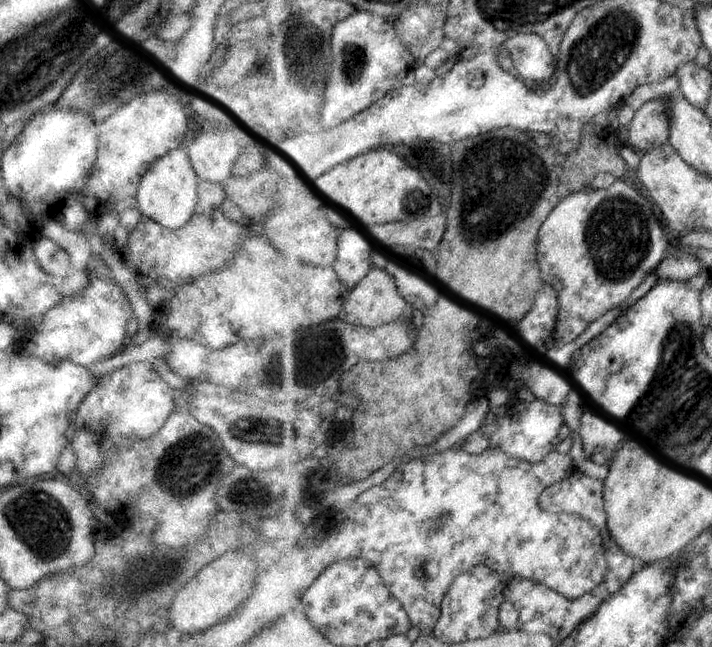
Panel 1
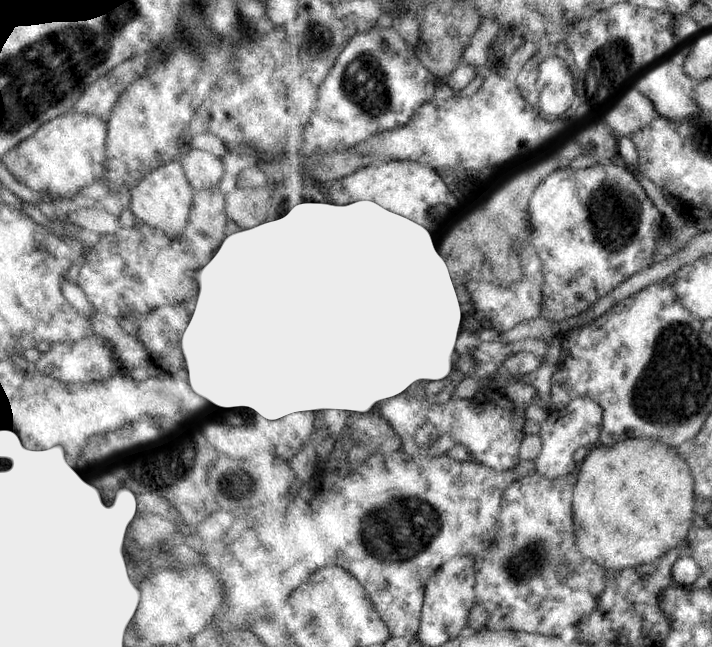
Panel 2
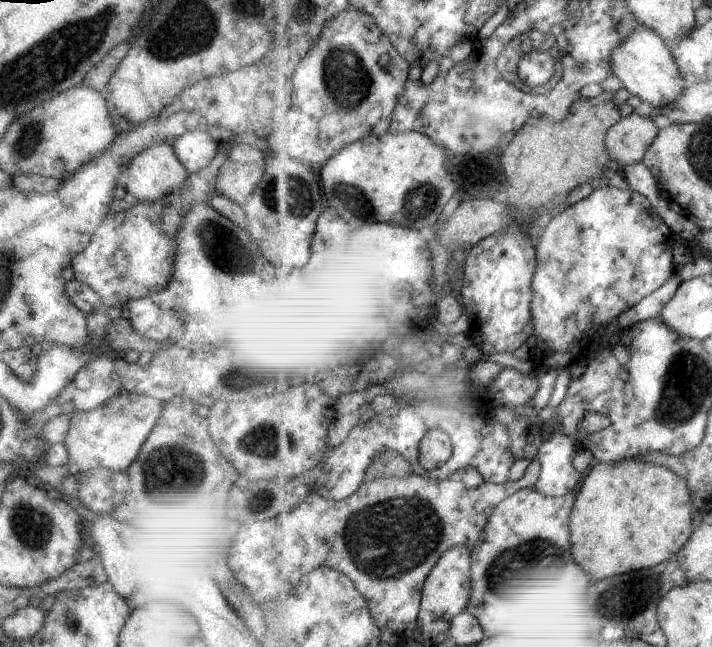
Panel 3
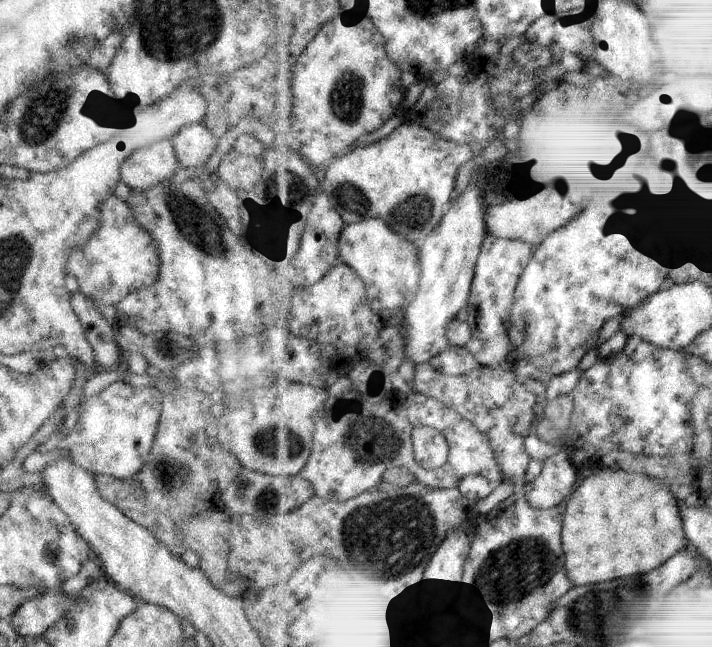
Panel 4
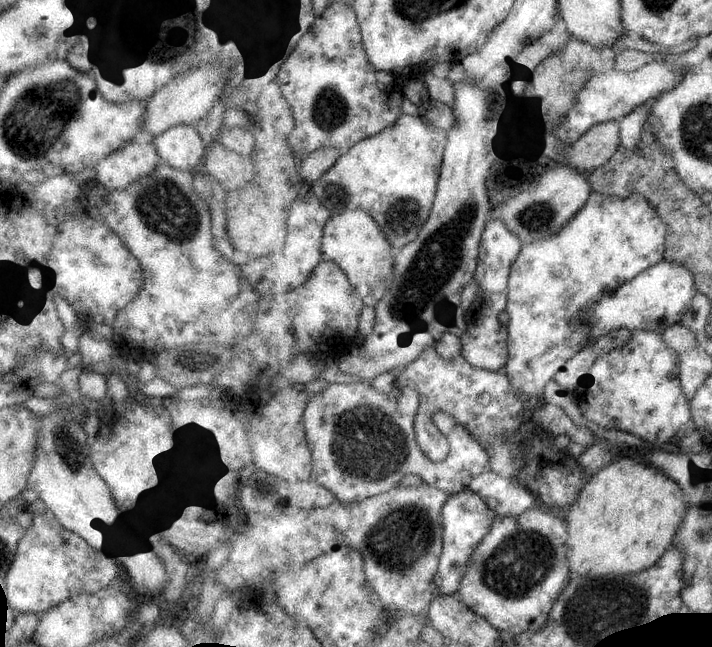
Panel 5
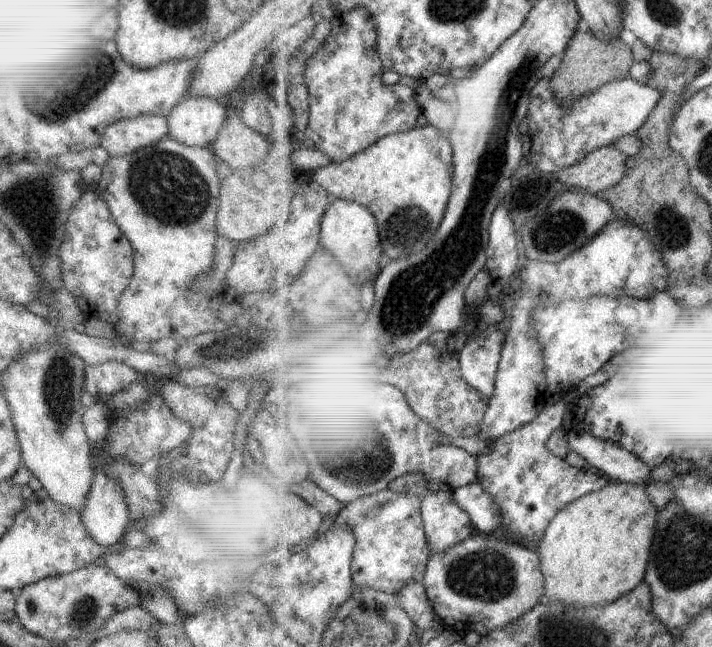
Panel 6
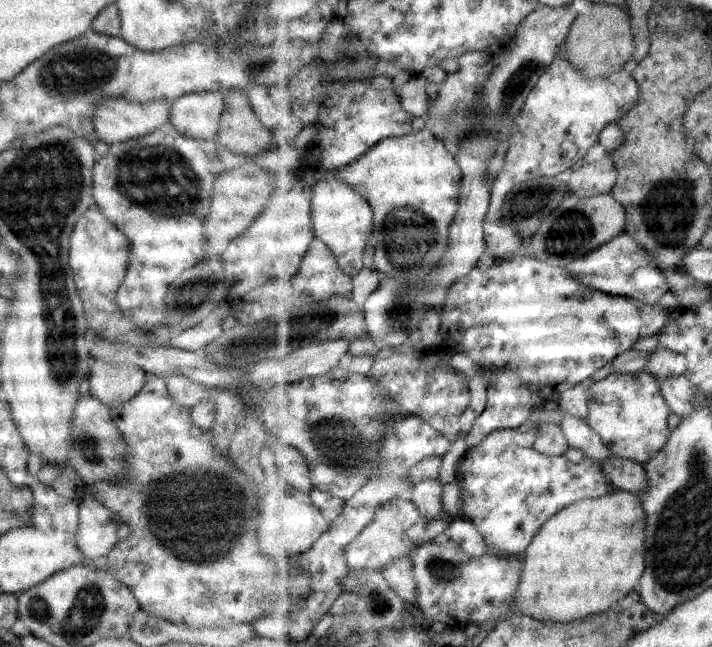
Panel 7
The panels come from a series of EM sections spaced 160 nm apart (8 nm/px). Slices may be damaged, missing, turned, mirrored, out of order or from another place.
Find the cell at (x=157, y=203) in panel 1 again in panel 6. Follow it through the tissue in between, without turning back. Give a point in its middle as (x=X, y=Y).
(x=140, y=132)

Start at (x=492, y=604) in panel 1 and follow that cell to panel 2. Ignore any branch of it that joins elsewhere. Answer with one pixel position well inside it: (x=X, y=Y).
(x=451, y=595)

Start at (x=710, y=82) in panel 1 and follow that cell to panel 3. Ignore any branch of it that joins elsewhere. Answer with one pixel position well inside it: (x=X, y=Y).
(x=661, y=1)

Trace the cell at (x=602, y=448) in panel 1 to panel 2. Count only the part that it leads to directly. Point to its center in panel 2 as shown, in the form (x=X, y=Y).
(x=581, y=424)

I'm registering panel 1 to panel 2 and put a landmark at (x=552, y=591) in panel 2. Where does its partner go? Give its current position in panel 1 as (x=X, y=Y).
(x=564, y=590)

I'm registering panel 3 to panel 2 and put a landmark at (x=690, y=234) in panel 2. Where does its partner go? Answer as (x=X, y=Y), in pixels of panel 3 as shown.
(x=700, y=249)

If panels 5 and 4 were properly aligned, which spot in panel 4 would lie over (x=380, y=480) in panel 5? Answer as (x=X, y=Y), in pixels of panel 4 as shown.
(x=370, y=481)

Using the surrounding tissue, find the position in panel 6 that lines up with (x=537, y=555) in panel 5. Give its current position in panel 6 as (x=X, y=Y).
(x=521, y=567)

